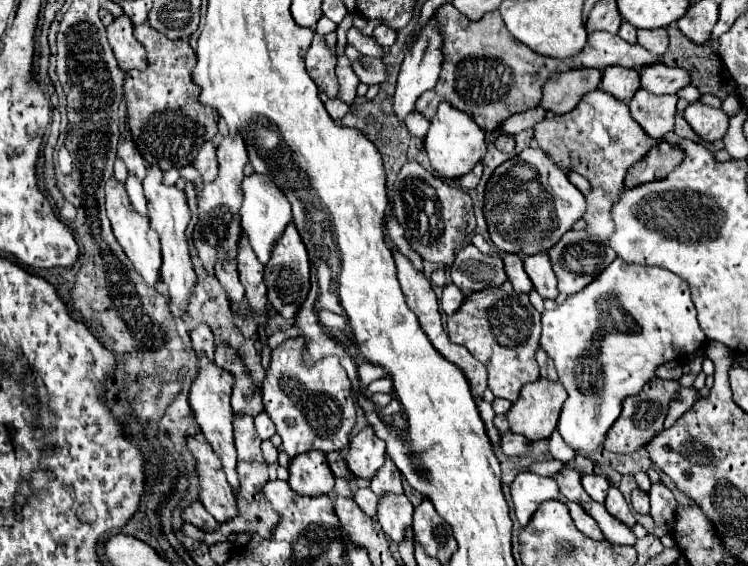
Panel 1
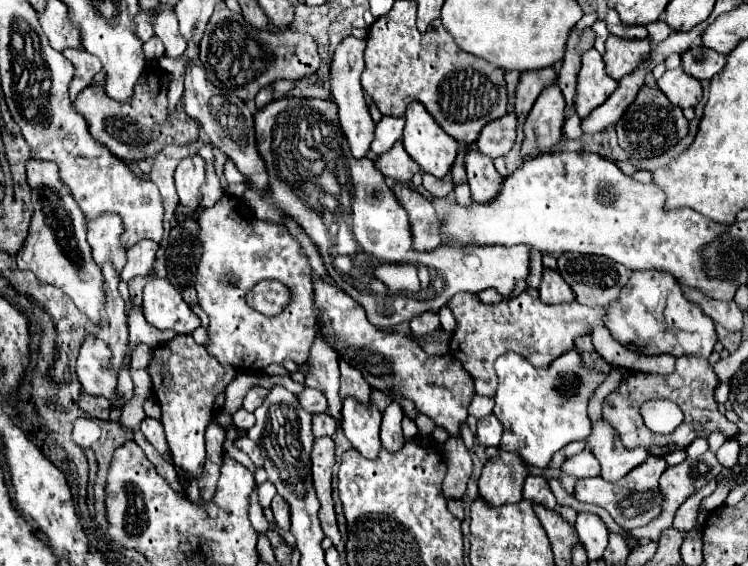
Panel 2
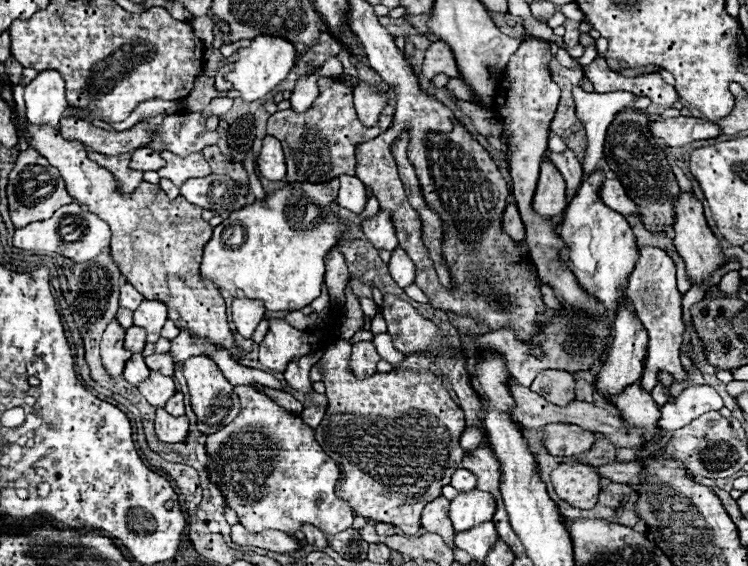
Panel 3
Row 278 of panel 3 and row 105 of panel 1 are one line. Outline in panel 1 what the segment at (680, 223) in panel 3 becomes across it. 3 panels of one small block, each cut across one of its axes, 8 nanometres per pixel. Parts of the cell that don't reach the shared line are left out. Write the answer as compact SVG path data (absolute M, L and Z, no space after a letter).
M694 102L694 104L688 104L688 108L684 110L684 118L704 142L722 140L728 132L730 118L720 108L712 108L712 106Z

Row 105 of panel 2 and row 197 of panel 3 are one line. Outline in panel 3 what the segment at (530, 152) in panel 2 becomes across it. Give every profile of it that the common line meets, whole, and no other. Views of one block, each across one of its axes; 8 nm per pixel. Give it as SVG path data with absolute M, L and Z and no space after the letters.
M544 160L540 166L540 180L534 194L534 210L546 218L560 216L566 208L566 192L564 192L564 180L558 168Z

